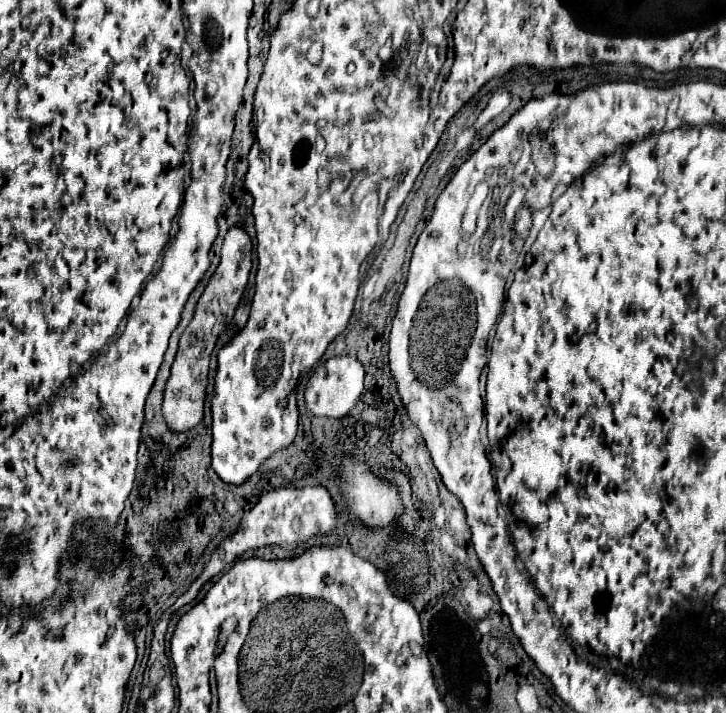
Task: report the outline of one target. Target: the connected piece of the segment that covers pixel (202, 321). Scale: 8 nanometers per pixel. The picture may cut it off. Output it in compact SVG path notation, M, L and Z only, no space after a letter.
M233 225L225 235L225 243L221 249L221 263L215 269L213 277L209 279L209 283L197 303L197 309L195 309L195 315L193 315L189 327L181 335L179 351L177 351L175 363L171 367L171 377L165 385L165 399L163 399L165 421L175 433L189 431L203 419L211 353L215 349L219 333L233 319L235 309L241 301L241 295L247 287L249 271L251 271L251 249L253 249L253 243L251 243L251 237L247 235L247 231L239 225Z

